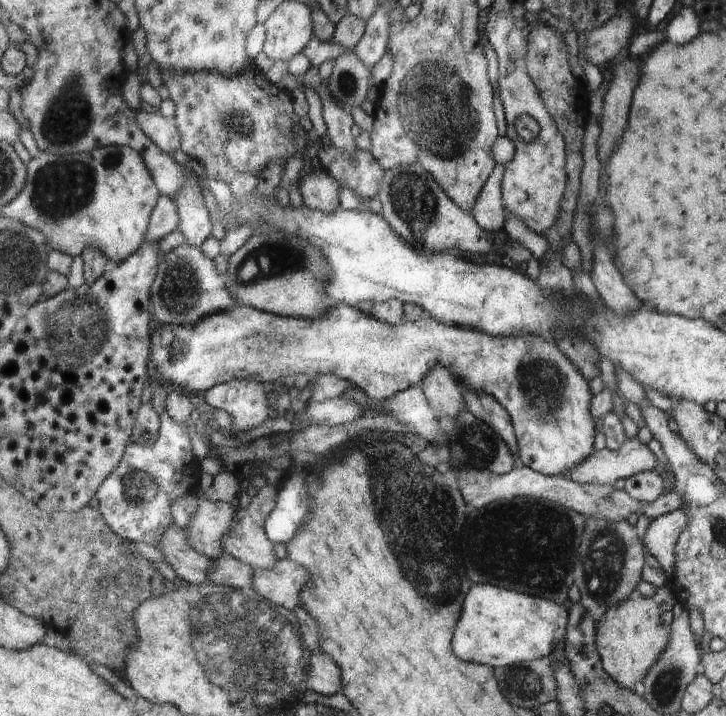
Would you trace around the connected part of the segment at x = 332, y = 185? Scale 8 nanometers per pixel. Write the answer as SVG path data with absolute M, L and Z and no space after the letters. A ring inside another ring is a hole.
M323 168L312 169L299 181L304 205L311 210L333 211L340 204L338 181Z

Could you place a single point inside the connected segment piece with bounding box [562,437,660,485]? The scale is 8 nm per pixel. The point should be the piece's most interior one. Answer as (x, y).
(604, 467)

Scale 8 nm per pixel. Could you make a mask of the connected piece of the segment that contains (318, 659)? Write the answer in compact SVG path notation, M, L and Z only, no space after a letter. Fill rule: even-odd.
M320 650L311 651L307 688L318 694L333 695L341 686L340 670L334 660Z

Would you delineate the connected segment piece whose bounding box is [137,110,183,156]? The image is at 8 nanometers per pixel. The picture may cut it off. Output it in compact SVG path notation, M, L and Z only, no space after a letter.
M139 110L137 113L139 114L139 123L146 134L149 134L150 138L153 138L163 151L174 156L175 152L181 148L183 141L183 136L176 126L175 119L165 117L160 111L148 113Z

